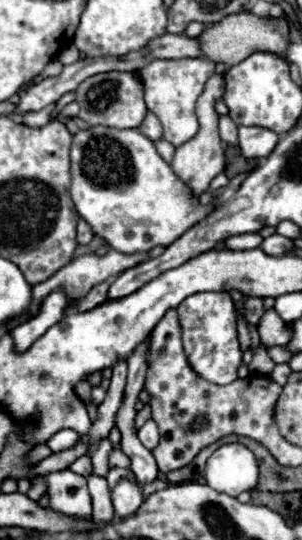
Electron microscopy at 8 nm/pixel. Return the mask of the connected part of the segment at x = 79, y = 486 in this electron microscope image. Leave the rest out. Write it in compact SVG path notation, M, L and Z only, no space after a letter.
M63 469L49 475L37 475L43 477L47 483L49 493L49 505L63 515L71 515L77 519L89 519L91 517L91 495L87 491L87 479Z

